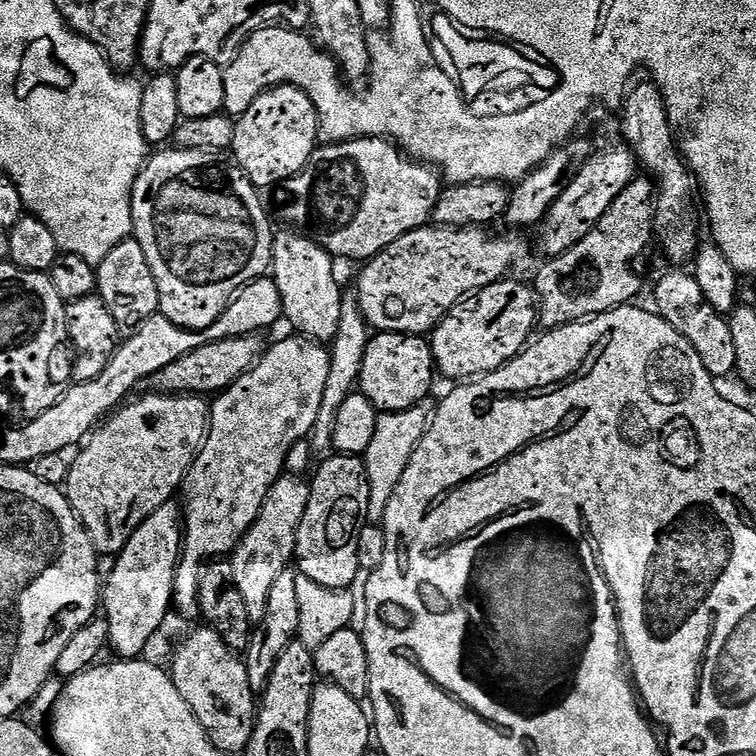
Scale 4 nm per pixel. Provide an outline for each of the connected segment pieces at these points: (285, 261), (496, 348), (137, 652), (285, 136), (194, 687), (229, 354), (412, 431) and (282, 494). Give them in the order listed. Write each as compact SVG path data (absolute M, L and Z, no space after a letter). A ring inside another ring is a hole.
M292 236L281 248L279 245L275 249L274 279L284 298L287 319L292 319L305 337L317 342L332 342L339 332L345 297L340 294L340 284L332 269L333 257L315 240L304 236Z
M513 278L499 280L496 284L486 286L475 296L469 296L463 304L448 312L448 317L441 320L430 333L432 359L435 367L452 382L472 382L483 378L498 369L504 368L515 356L524 351L533 339L532 327L538 324L538 297L531 287L519 284Z
M176 502L162 505L157 512L130 538L130 542L115 557L116 565L112 573L107 573L106 583L102 588L102 612L108 622L108 642L111 651L116 651L117 657L135 660L145 655L148 643L156 636L156 631L164 624L168 611L174 608L174 593L176 590L176 565L182 555L182 508Z
M272 88L261 92L250 110L236 120L230 152L252 184L260 190L272 190L299 176L313 163L319 135L320 116L312 99L301 88Z
M211 626L200 628L180 648L172 660L170 675L182 698L194 710L209 738L226 754L248 752L258 719L258 696L251 684L248 664L226 646Z
M259 335L229 337L227 340L209 339L198 350L170 362L150 381L157 393L165 396L194 396L197 394L219 394L225 392L238 378L250 371L256 361L264 355L266 344Z
M427 407L408 408L405 412L385 412L377 415L374 442L370 442L368 451L364 453L364 469L368 471L370 482L370 502L368 512L382 514L388 505L388 499L394 494L414 450L420 444L425 432L432 422L433 413L427 412Z
M282 478L271 492L268 493L268 501L260 512L251 531L242 540L248 546L246 560L238 562L250 562L250 568L246 572L239 572L234 577L234 583L240 589L242 595L248 592L265 592L271 590L270 582L276 582L278 576L285 568L282 562L289 565L293 563L296 554L296 539L298 538L298 526L302 526L302 514L306 514L308 505L309 485L300 480L288 480Z

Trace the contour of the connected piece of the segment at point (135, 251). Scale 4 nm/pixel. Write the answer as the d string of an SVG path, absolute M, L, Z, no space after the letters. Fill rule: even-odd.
M134 238L118 245L97 265L99 295L107 305L117 324L132 330L139 327L159 311L160 291L157 288L156 272L153 271L145 248Z

